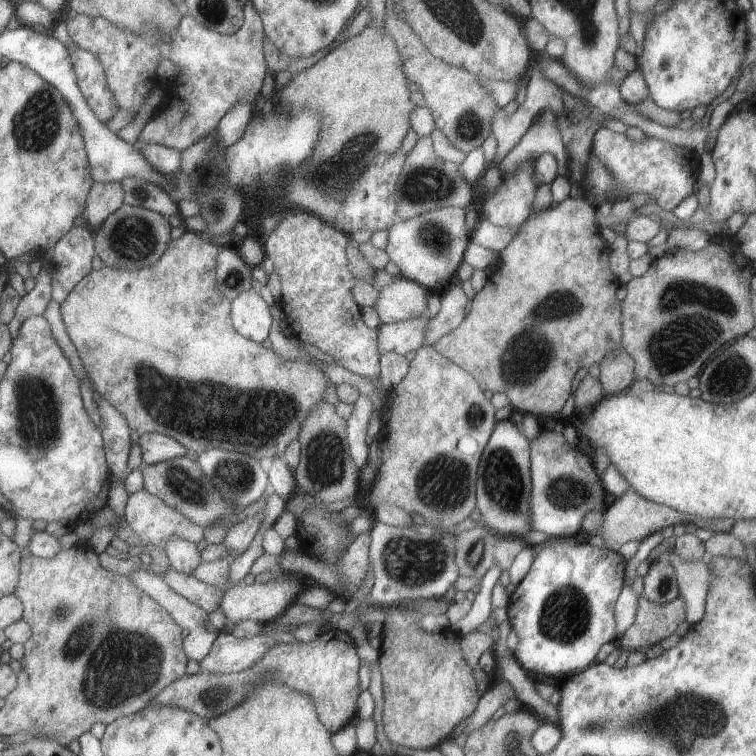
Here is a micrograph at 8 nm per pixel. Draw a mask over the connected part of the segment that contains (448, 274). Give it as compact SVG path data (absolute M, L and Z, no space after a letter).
M444 207L408 220L396 220L389 228L385 251L390 262L398 266L401 277L418 282L431 293L441 293L450 286L450 280L457 274L470 243L471 232L466 224L465 209Z

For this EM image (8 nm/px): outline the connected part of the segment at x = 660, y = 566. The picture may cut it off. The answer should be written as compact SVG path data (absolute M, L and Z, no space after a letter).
M664 553L656 558L644 576L643 596L656 603L672 602L680 595L679 584L670 556Z

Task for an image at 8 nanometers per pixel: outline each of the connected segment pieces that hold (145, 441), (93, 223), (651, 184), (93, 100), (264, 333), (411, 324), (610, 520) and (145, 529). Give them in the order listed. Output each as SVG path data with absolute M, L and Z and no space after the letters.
M144 433L138 440L141 446L143 464L154 465L168 459L181 457L188 452L180 442L174 438L158 433Z
M121 181L93 183L85 210L87 225L96 230L109 214L124 204L124 188Z
M600 128L593 138L592 150L600 162L614 174L614 194L626 199L634 192L644 194L654 200L654 209L661 213L670 212L694 192L694 184L699 180L699 154L694 150L647 137L642 142L634 142L626 133L620 134L608 128Z
M76 44L68 48L68 52L80 92L100 122L107 124L113 116L116 116L120 106L108 86L102 62L95 54Z
M252 289L231 300L231 320L238 334L262 343L269 337L275 318L260 291Z
M428 313L422 318L406 320L392 324L381 324L378 328L378 352L397 352L398 354L408 354L412 350L417 351L426 342L426 330L428 330Z
M629 486L624 496L617 498L611 506L604 509L603 516L604 524L602 524L600 530L596 530L596 534L600 534L600 536L605 539L606 548L614 552L618 552L626 542L630 542L631 540L644 540L644 538L648 538L650 534L661 531L663 528L666 528L666 526L693 523L698 528L712 530L712 532L715 533L730 533L732 526L735 524L735 520L732 520L732 518L702 518L675 511L673 508L664 504L652 502L652 500L648 500L648 498L642 498L632 486Z
M144 487L134 494L129 494L126 507L124 508L124 516L128 526L134 530L135 534L140 536L146 544L152 544L158 550L164 550L166 542L170 538L182 538L198 544L200 540L204 539L204 529L202 526L194 522L190 522L184 514L180 514L178 510L168 506L163 500L157 496L150 494Z

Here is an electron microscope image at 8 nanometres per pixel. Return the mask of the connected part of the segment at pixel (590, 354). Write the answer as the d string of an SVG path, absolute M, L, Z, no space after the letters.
M586 196L582 198L564 199L559 205L553 208L547 208L543 211L532 211L532 214L525 220L522 230L516 233L512 242L508 243L506 248L500 251L499 266L496 267L496 272L486 277L482 290L475 294L472 300L472 305L468 316L462 321L462 324L445 334L437 340L434 345L434 350L438 354L442 354L444 358L448 358L467 370L476 379L480 388L491 390L492 392L504 392L509 398L509 402L513 410L521 413L530 413L539 421L545 420L544 417L559 417L558 414L571 393L572 379L580 368L590 368L593 364L600 364L604 360L605 354L621 347L622 337L624 336L622 328L622 304L617 297L616 291L619 289L620 282L617 277L610 271L610 262L608 256L613 247L609 246L602 238L601 230L596 224L597 205L593 204Z

